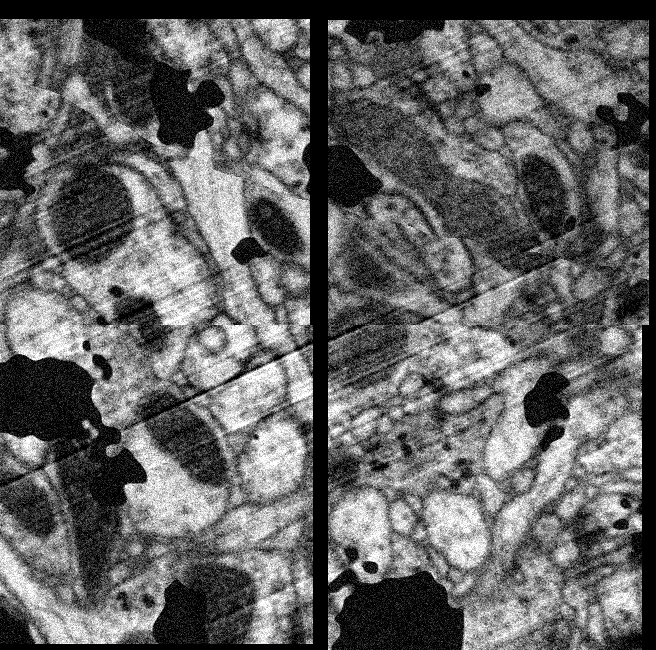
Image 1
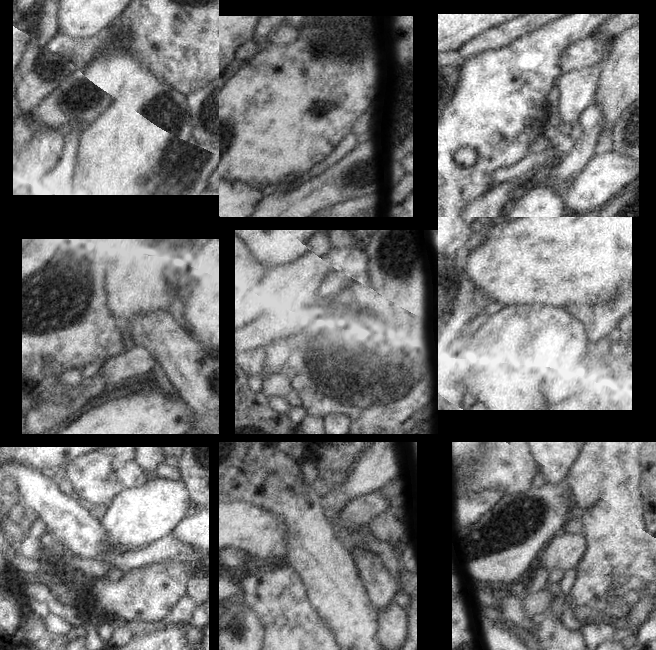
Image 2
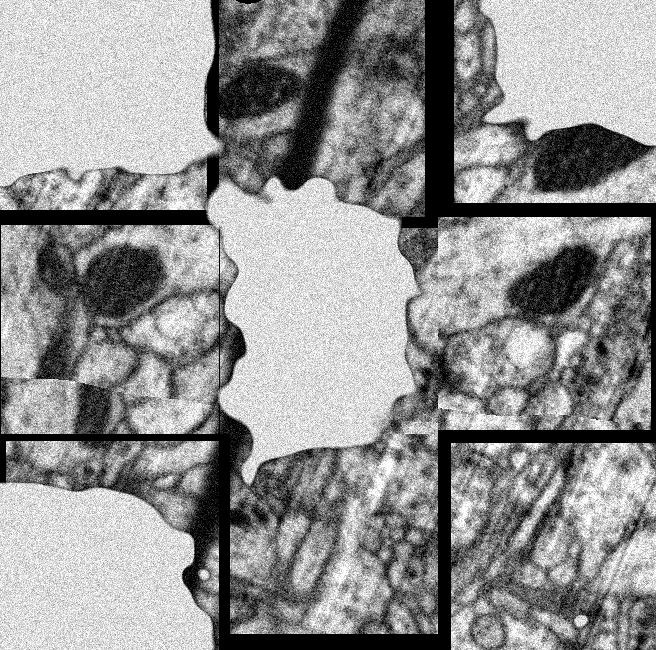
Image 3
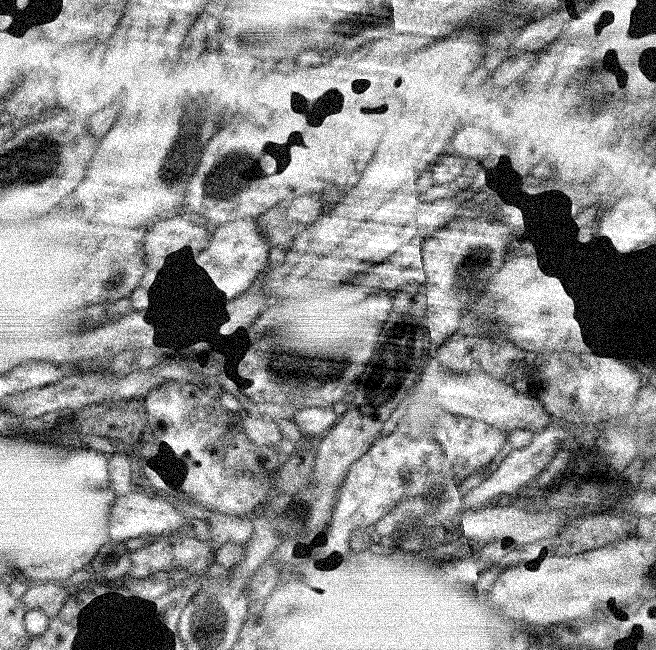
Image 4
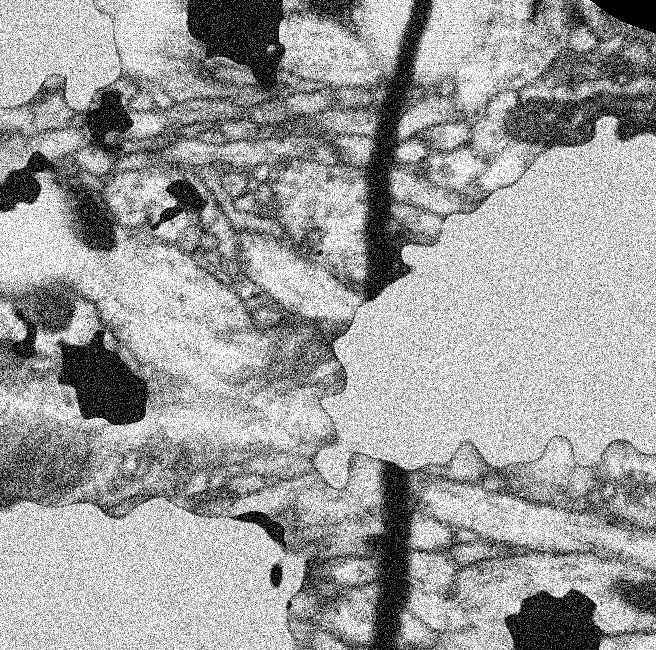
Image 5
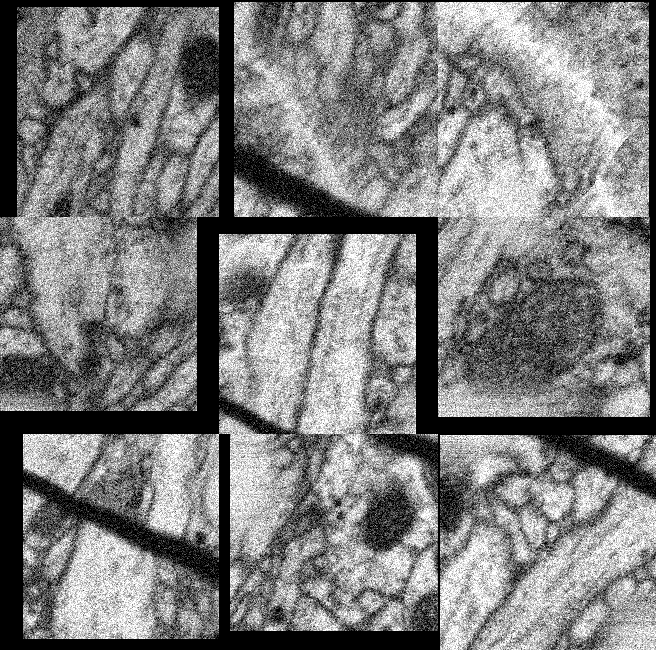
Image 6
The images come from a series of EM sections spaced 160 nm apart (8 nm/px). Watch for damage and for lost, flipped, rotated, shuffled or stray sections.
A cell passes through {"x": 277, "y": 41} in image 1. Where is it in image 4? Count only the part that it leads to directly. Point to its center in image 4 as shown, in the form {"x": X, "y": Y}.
{"x": 631, "y": 221}

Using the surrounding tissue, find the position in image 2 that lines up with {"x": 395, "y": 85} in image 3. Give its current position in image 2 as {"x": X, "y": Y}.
{"x": 539, "y": 100}

